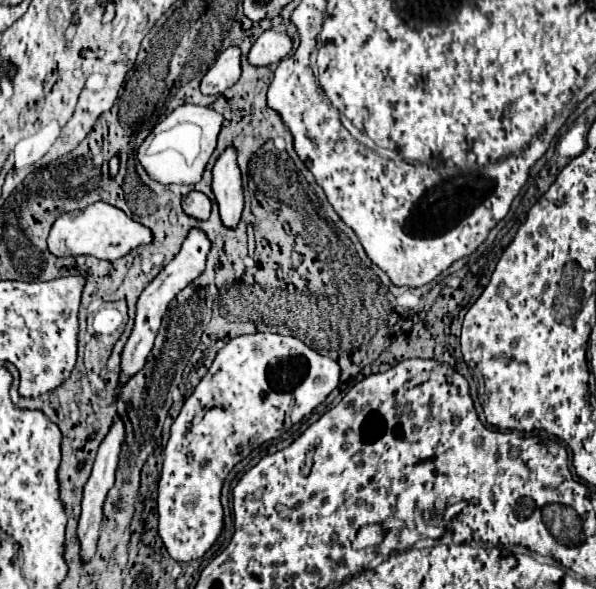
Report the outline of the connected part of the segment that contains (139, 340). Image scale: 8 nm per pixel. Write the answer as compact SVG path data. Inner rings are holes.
M191 228L187 238L183 240L183 246L181 246L181 252L159 272L159 276L141 292L139 296L139 302L137 302L137 318L135 318L135 326L133 326L133 332L125 344L125 350L123 350L123 358L121 358L121 380L125 382L129 376L133 376L135 372L139 372L147 360L147 354L151 352L153 348L153 340L157 336L157 330L159 330L159 324L161 324L161 318L163 314L167 312L167 306L169 302L185 288L189 286L195 278L199 278L199 274L203 274L203 266L207 262L207 254L211 250L211 240L207 238L207 234L203 234L201 228Z

